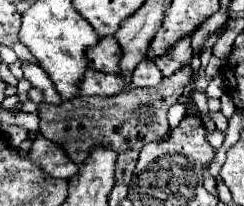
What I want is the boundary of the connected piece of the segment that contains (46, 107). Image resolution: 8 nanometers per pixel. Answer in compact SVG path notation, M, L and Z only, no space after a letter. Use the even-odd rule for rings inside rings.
M182 69L180 73L174 73L172 77L164 77L160 85L150 89L134 87L128 93L120 93L116 97L76 97L72 101L64 101L60 105L50 103L38 103L38 117L40 127L38 131L50 139L52 143L58 143L70 161L76 165L84 161L94 145L108 145L116 149L118 161L116 161L116 183L128 183L140 149L150 141L160 141L168 131L168 109L178 101L182 95L188 79L192 75L192 69ZM86 125L98 125L98 127L86 127Z

